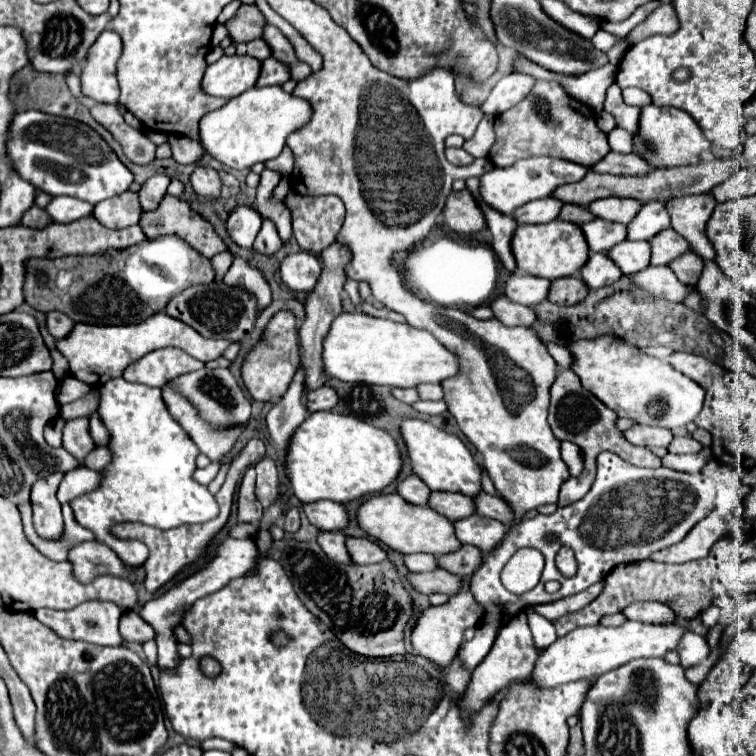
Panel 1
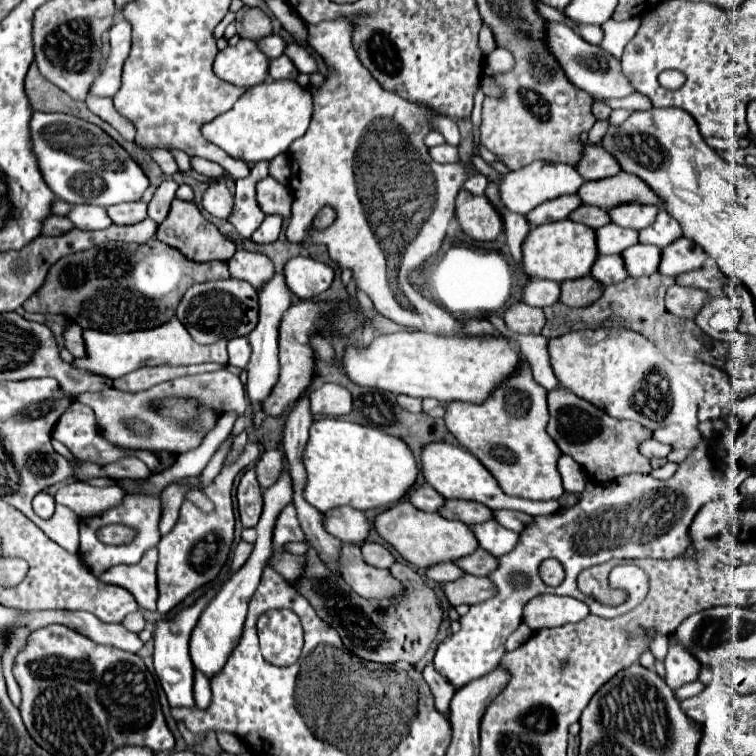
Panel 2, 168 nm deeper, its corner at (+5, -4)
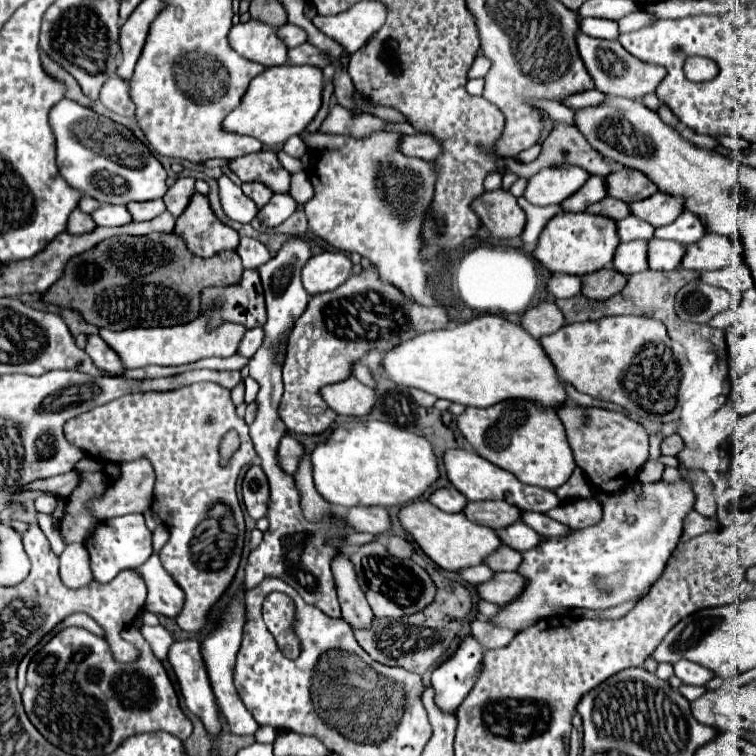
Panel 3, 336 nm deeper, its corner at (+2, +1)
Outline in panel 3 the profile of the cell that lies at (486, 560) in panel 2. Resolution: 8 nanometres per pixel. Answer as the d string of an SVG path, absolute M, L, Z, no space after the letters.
M504 545L498 551L494 551L494 555L490 555L490 559L486 559L484 565L488 565L492 571L516 571L520 561L522 561L522 555Z

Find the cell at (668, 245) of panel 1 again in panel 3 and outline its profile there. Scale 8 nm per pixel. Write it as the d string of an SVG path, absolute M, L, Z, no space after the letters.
M706 233L706 239L686 247L682 267L692 271L722 269L732 261L742 261L742 245L730 237Z

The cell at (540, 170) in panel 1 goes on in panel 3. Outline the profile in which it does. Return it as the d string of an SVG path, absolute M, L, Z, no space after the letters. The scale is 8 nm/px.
M552 165L540 169L528 179L524 197L534 205L554 205L562 203L566 197L576 193L586 181L588 171L574 165Z

